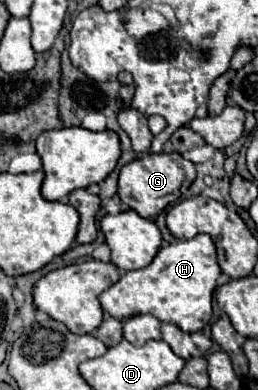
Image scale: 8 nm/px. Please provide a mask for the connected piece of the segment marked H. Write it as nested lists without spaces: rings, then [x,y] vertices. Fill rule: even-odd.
[[[198,235],[188,241],[174,241],[162,247],[154,261],[136,271],[128,271],[100,295],[104,313],[126,321],[128,317],[150,313],[166,323],[176,323],[184,333],[200,331],[212,317],[212,293],[216,279],[220,277],[220,265],[216,259],[216,243],[210,235]]]

